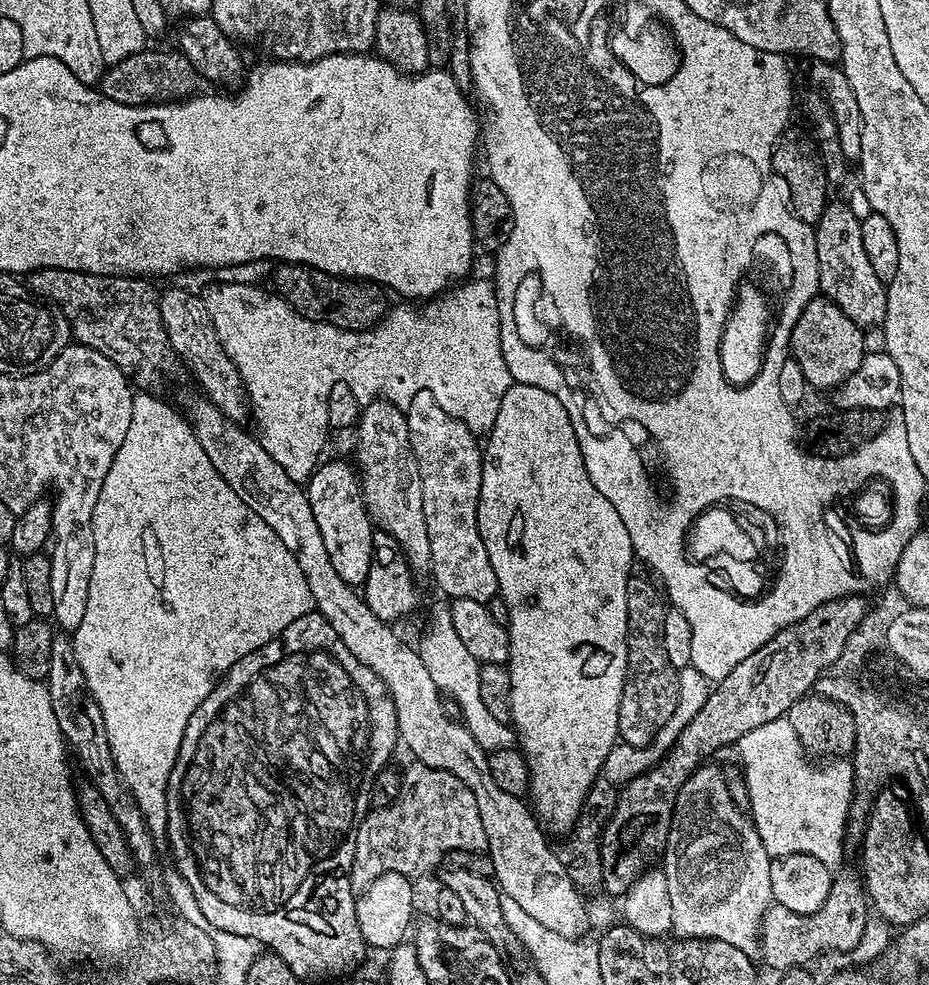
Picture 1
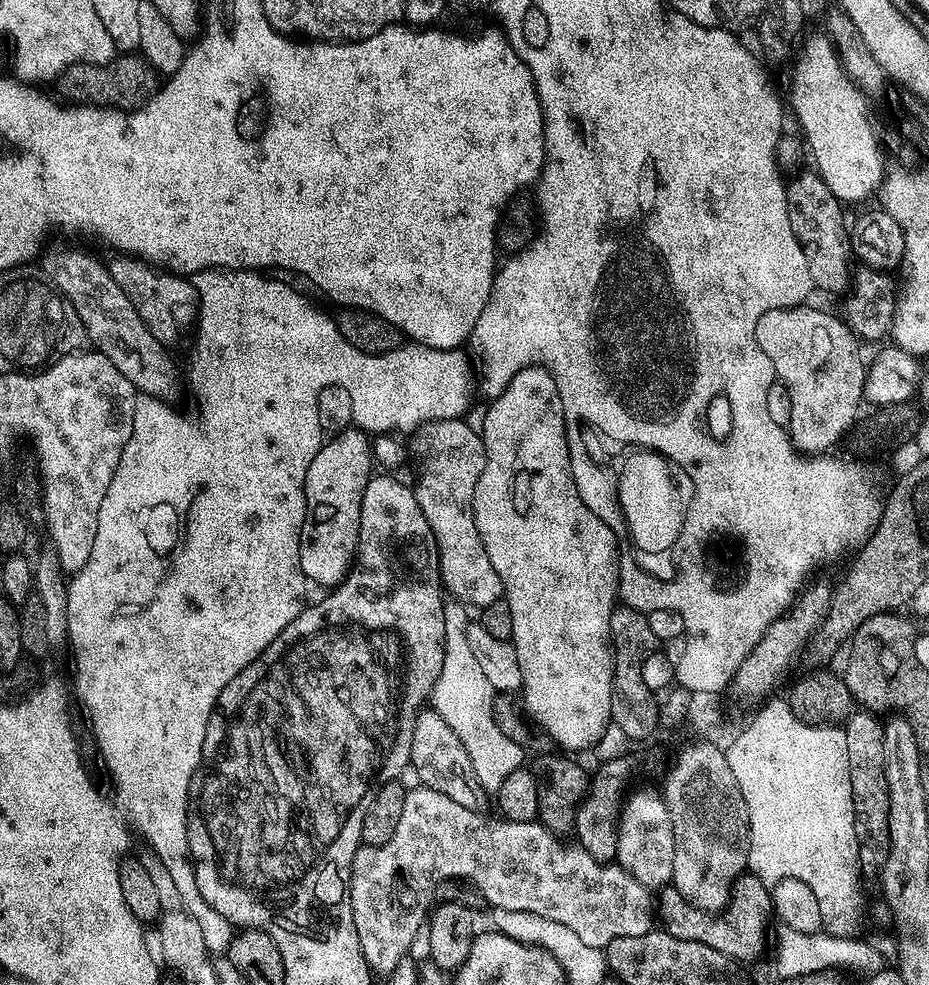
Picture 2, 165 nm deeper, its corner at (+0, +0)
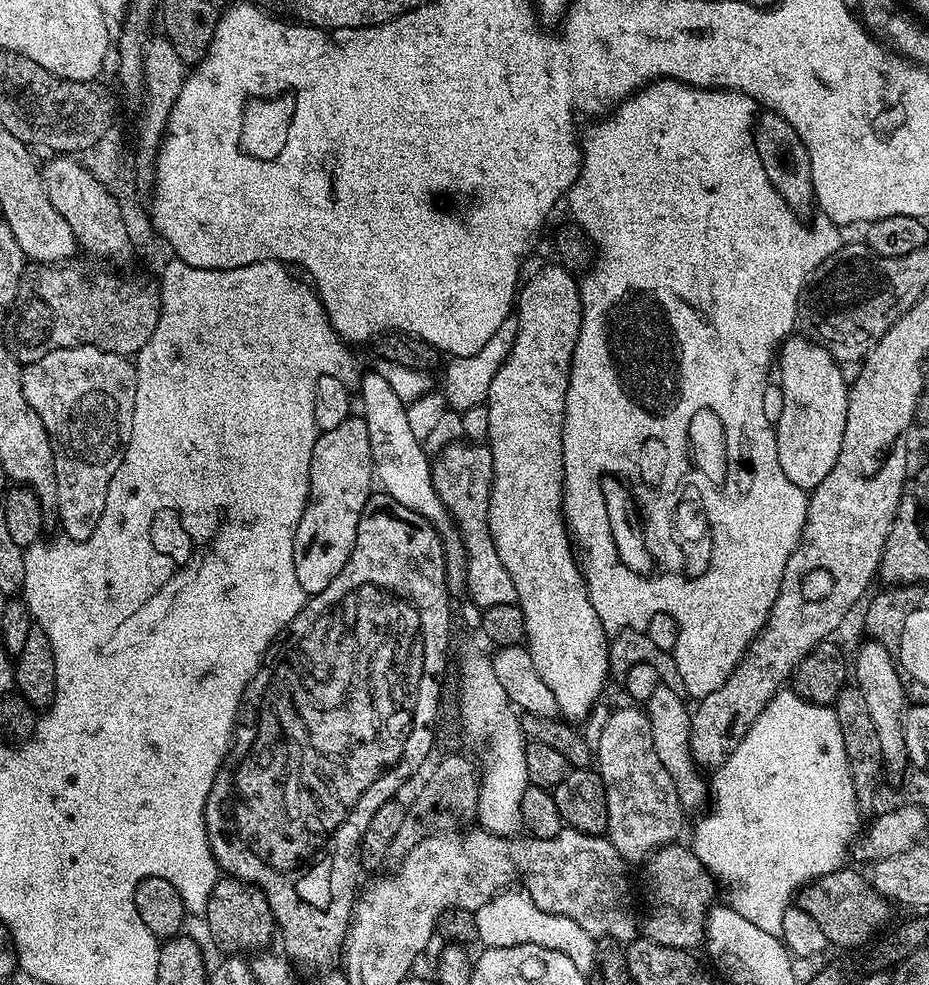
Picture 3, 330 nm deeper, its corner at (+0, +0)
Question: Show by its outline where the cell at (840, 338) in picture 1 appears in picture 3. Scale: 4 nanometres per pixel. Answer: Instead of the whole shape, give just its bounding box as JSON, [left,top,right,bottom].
[774,335,850,490]

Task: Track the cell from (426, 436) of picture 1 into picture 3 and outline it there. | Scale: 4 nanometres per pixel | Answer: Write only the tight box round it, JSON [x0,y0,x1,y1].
[432,442,518,610]

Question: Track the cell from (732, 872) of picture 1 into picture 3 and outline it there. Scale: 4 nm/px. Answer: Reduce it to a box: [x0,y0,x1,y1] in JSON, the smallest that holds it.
[646,686,710,810]

